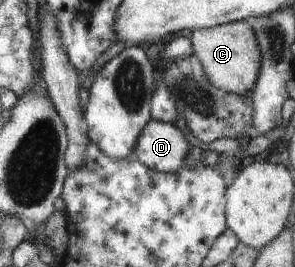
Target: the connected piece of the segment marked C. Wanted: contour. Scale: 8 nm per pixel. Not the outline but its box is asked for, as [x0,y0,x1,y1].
[190,20,261,94]

